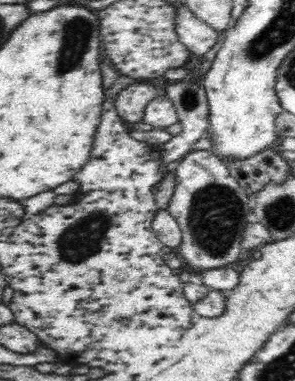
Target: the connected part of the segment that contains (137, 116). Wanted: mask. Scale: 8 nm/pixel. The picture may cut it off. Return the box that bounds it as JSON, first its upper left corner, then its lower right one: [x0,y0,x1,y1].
[115,80,163,122]

